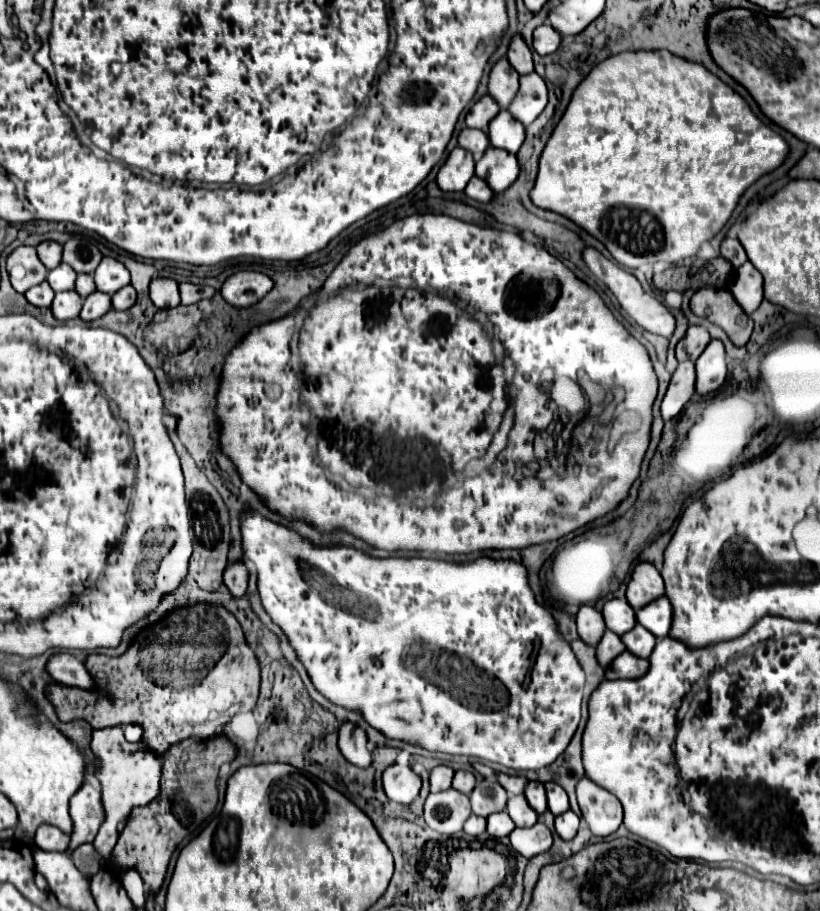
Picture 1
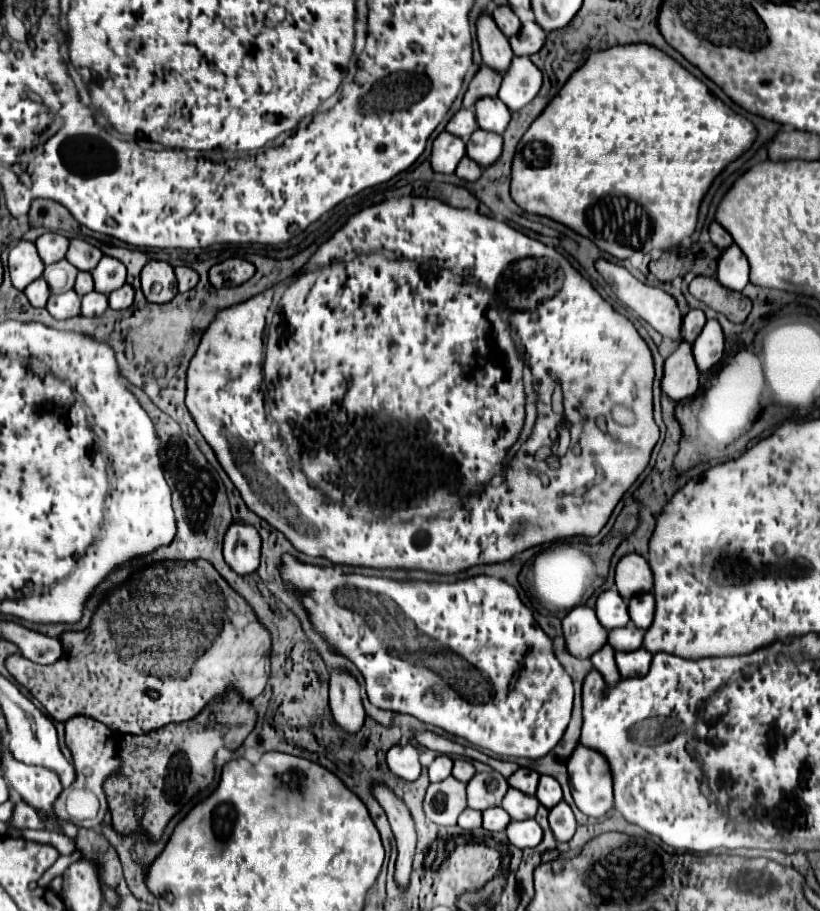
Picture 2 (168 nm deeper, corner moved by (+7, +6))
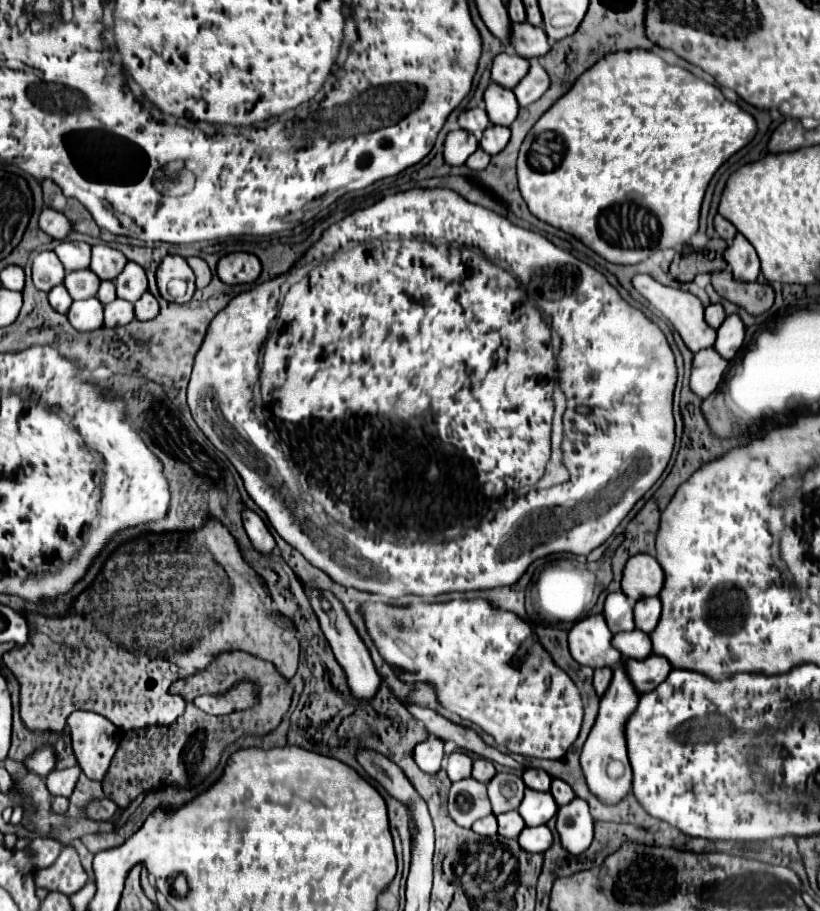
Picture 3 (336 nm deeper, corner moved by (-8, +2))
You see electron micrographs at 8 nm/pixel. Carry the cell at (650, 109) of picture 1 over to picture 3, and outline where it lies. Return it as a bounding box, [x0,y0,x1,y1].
[518,50,756,264]

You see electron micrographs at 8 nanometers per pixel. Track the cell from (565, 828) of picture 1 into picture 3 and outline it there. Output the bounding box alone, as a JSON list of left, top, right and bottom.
[556,798,592,856]

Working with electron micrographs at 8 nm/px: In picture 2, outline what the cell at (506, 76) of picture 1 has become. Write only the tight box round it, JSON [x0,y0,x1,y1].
[477,14,513,74]

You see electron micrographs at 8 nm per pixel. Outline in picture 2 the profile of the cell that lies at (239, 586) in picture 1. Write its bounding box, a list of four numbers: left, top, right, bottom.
[223,524,261,576]

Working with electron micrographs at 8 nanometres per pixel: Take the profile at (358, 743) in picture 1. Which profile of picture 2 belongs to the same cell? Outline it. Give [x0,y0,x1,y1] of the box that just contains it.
[329,670,365,734]

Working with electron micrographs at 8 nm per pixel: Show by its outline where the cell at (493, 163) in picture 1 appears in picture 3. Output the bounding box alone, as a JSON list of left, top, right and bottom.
[480,124,510,156]

